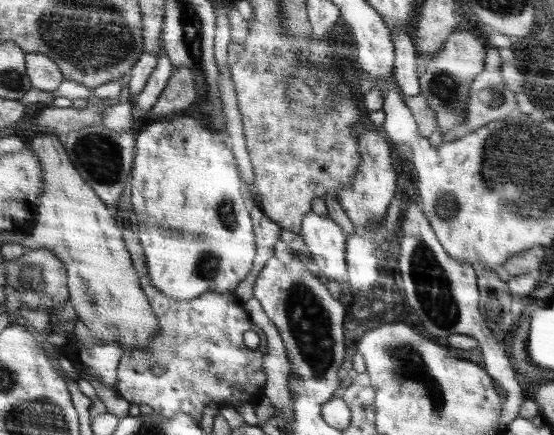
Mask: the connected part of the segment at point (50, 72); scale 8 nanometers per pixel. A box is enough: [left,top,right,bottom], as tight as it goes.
[26,53,63,91]

